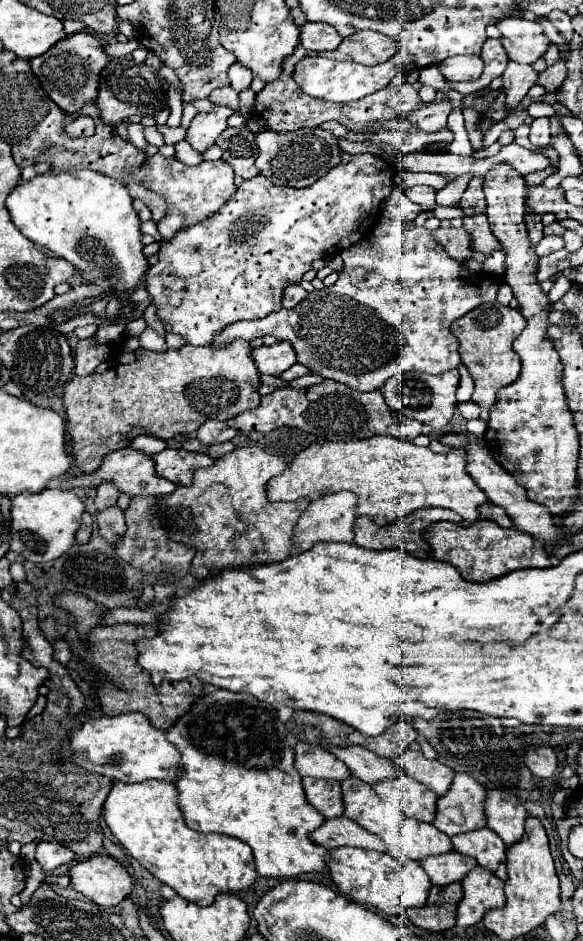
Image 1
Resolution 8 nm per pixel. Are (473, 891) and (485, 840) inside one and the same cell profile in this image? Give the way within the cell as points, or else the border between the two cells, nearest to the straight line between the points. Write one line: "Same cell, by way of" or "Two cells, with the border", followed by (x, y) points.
Two cells, with the border (478, 866), (483, 867), (484, 869), (486, 869), (486, 871), (490, 871), (490, 873), (493, 873), (496, 877), (499, 877), (503, 882), (505, 882)

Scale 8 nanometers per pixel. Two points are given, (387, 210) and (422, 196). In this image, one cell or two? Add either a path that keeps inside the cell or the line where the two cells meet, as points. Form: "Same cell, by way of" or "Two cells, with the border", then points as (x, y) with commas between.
Two cells, with the border (405, 190), (406, 195), (414, 203), (416, 203), (416, 205), (420, 206), (421, 211)

